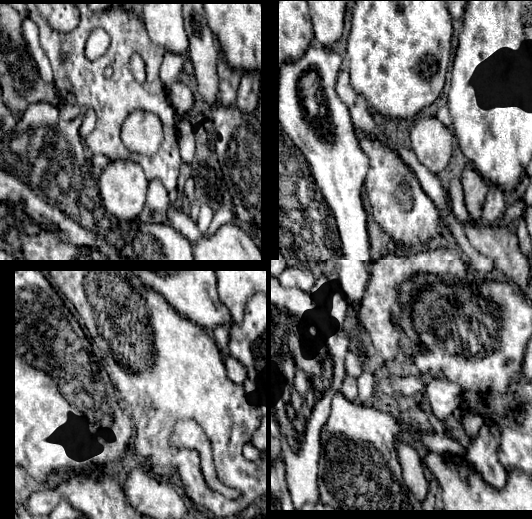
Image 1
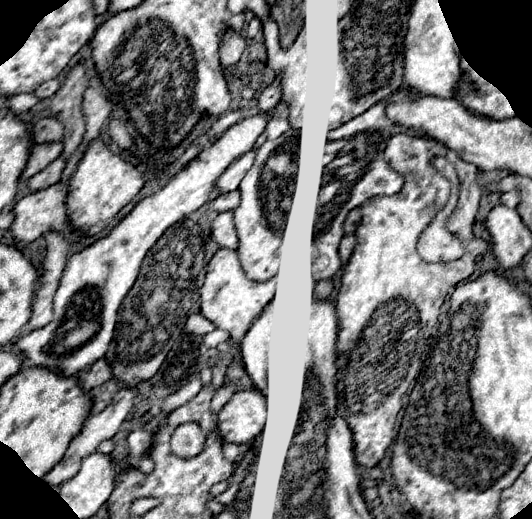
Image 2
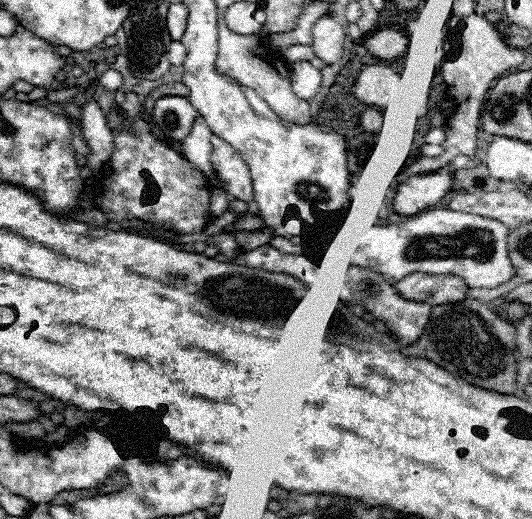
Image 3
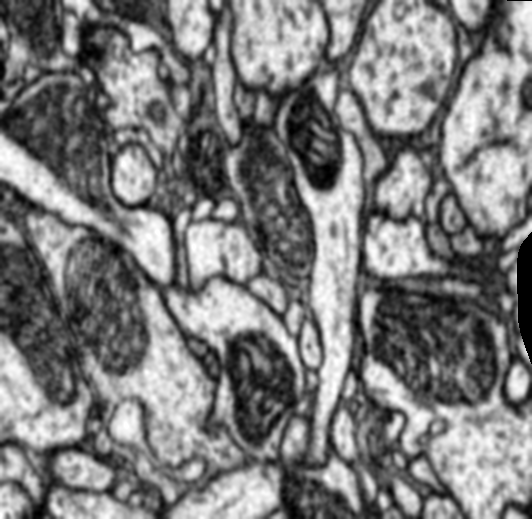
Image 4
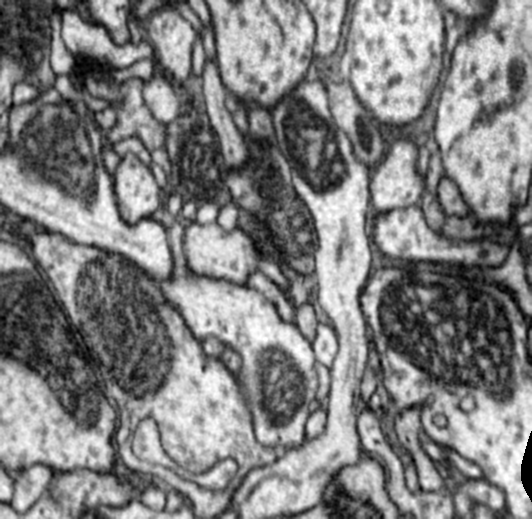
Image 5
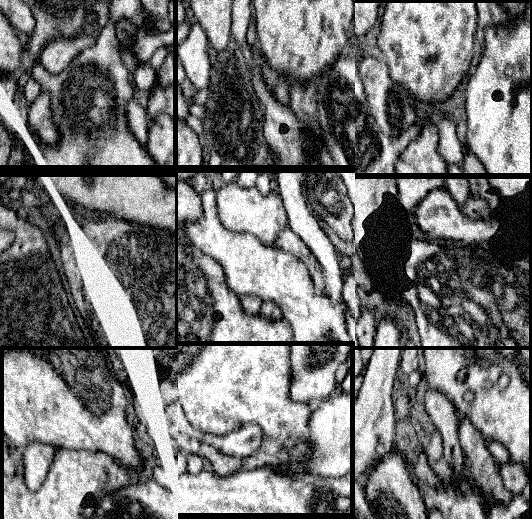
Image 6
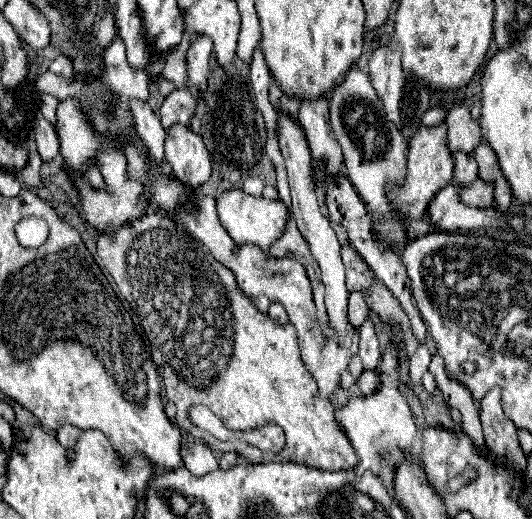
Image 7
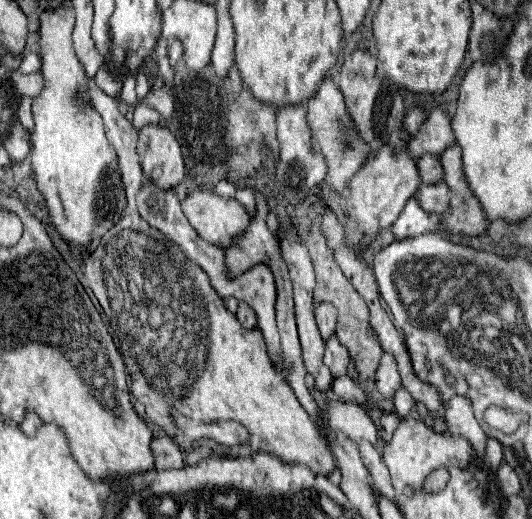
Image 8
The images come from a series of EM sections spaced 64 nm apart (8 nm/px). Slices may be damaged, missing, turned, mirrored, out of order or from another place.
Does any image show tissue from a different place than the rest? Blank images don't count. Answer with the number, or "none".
3

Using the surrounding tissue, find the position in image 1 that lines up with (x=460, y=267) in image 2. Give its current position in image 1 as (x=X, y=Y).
(x=147, y=440)

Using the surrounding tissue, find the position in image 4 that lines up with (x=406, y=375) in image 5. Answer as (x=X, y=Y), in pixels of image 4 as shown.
(x=386, y=384)

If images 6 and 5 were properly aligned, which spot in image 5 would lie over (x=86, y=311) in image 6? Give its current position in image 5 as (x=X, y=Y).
(x=81, y=324)

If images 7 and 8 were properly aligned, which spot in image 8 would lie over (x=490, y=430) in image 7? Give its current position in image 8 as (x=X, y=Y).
(x=459, y=440)

